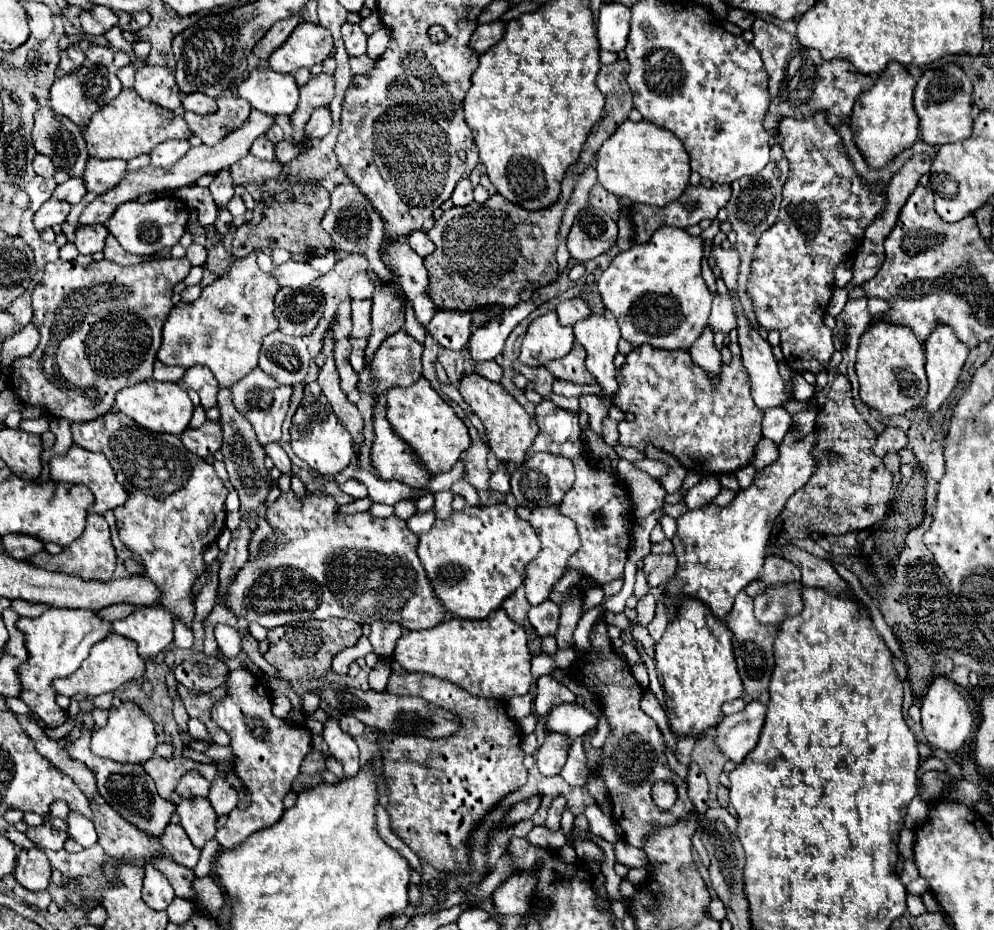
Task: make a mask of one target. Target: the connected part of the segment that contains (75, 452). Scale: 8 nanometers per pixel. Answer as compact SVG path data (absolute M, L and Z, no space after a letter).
M72 444L66 454L58 454L50 460L50 478L56 482L88 486L96 498L92 504L92 512L96 512L96 514L104 514L106 510L114 510L116 506L122 506L128 498L124 488L118 484L114 470L112 470L110 462L106 460L106 456L104 454L92 454L92 452L76 446L76 444Z

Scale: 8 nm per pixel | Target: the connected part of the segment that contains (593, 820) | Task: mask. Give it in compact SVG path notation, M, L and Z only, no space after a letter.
M596 804L588 806L586 808L586 818L590 822L590 832L592 834L596 834L596 836L600 836L600 838L604 838L604 840L608 840L612 844L616 844L616 840L622 838L620 826L610 816L606 816L600 810L600 806L596 806Z

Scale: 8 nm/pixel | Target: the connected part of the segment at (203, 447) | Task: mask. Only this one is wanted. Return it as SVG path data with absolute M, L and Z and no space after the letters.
M206 422L202 428L186 428L180 434L180 440L188 452L206 458L220 450L222 446L222 430L218 422Z

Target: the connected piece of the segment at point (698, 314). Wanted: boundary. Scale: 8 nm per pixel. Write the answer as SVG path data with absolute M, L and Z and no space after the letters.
M660 228L646 244L634 244L630 250L618 254L610 262L598 280L598 290L604 306L614 314L624 340L628 340L632 346L650 344L660 350L688 350L696 342L708 324L712 304L712 294L700 276L700 260L700 236L690 236L680 228Z

